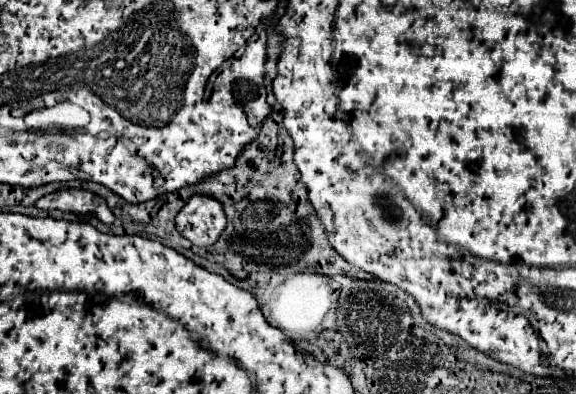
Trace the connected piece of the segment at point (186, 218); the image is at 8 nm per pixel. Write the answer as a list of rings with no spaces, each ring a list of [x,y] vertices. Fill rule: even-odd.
[[[193,195],[179,211],[175,223],[177,231],[193,245],[207,247],[215,243],[221,231],[225,229],[225,211],[217,199]]]

